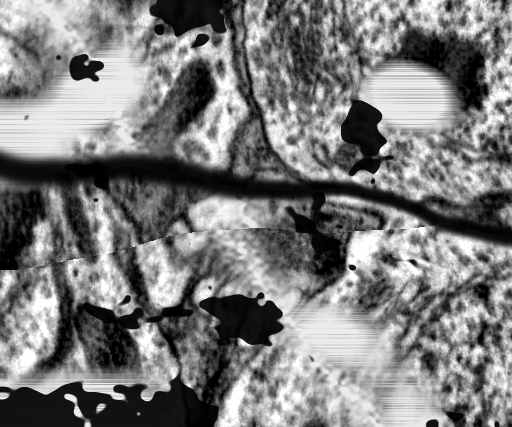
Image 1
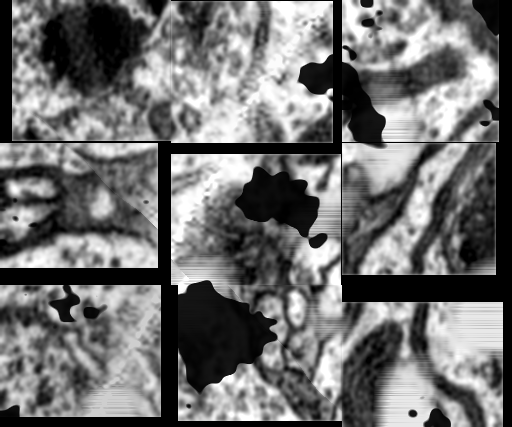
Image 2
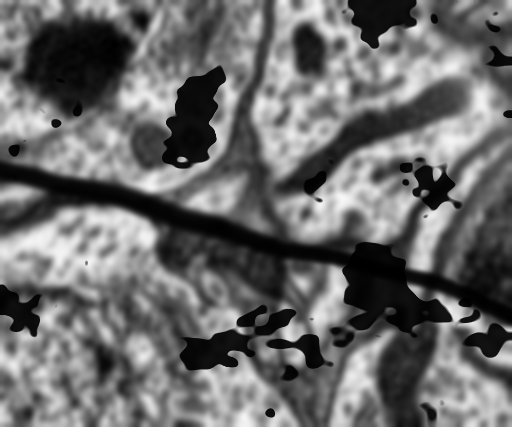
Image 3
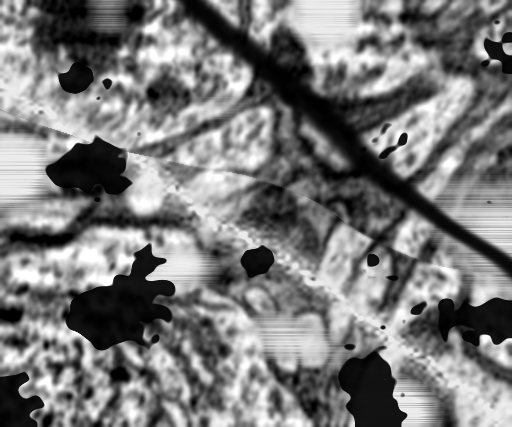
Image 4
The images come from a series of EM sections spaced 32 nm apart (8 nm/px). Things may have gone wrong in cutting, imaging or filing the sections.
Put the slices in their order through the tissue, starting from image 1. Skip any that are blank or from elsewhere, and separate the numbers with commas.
1, 4, 2, 3

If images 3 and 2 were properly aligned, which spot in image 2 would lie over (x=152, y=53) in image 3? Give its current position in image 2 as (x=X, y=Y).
(x=166, y=36)

